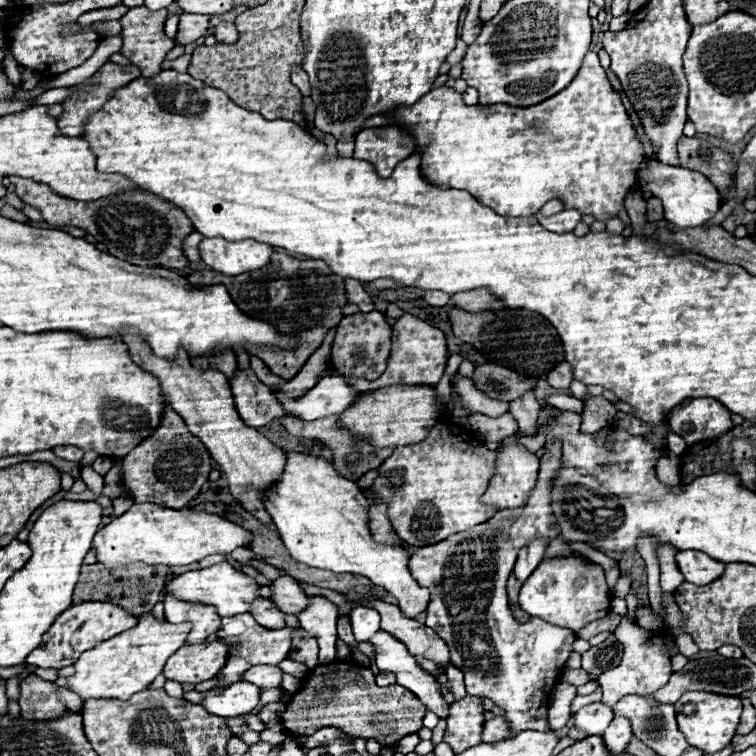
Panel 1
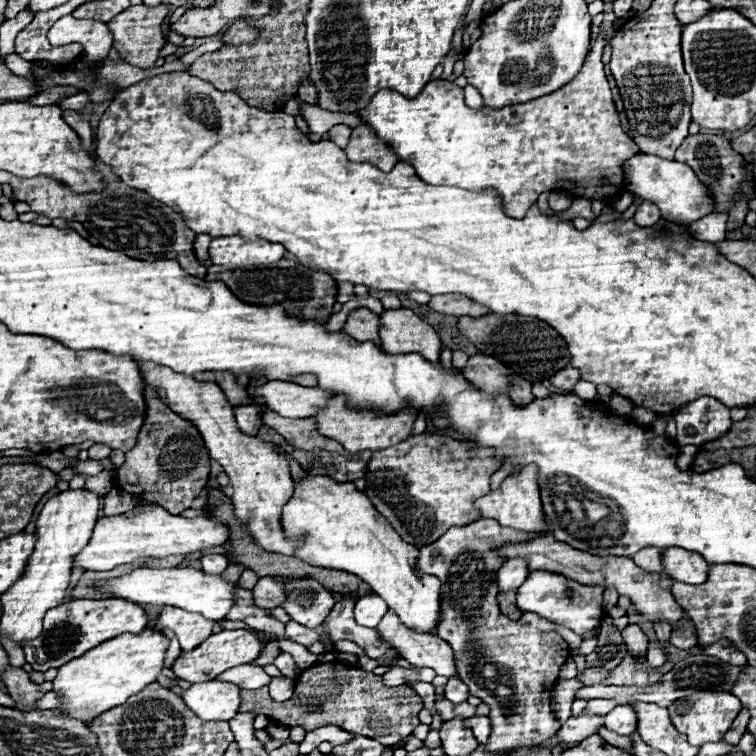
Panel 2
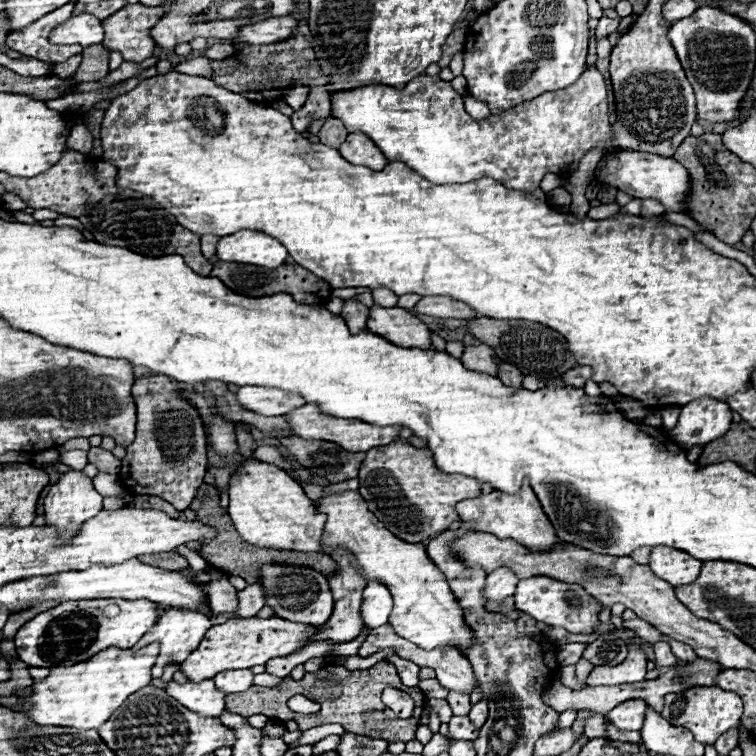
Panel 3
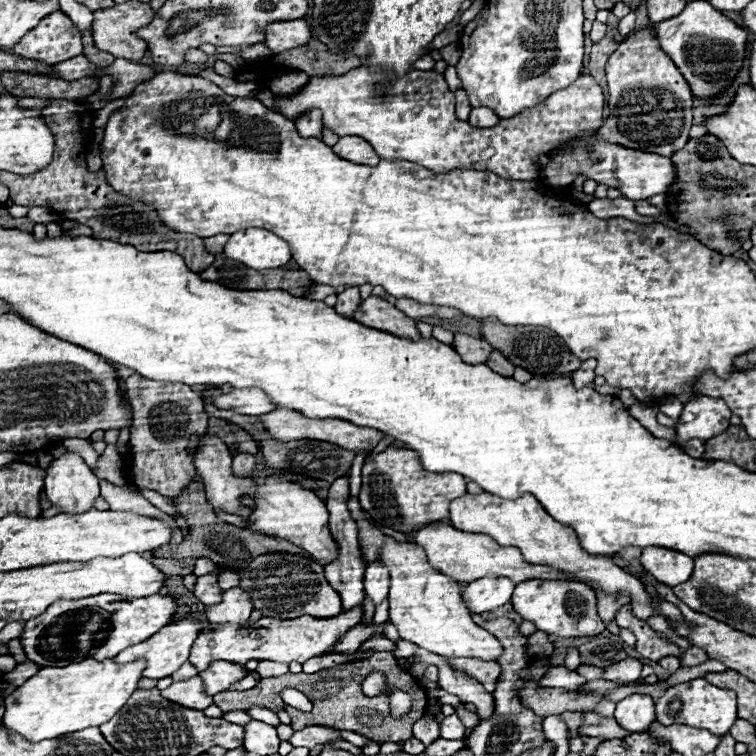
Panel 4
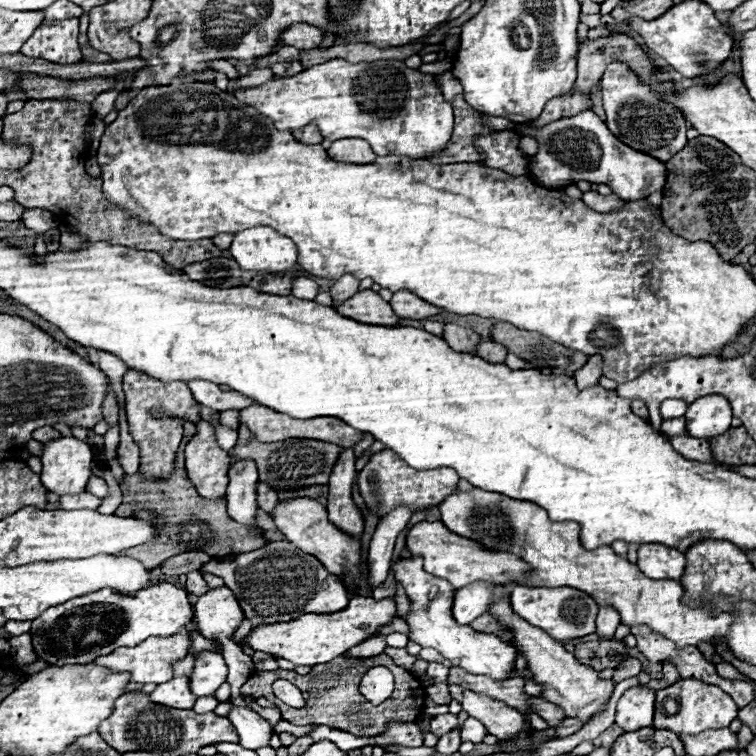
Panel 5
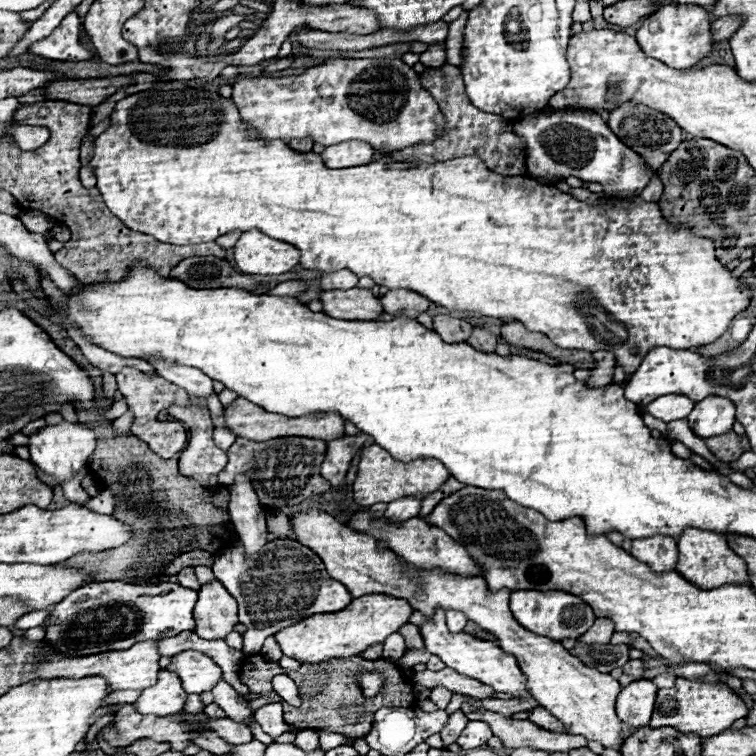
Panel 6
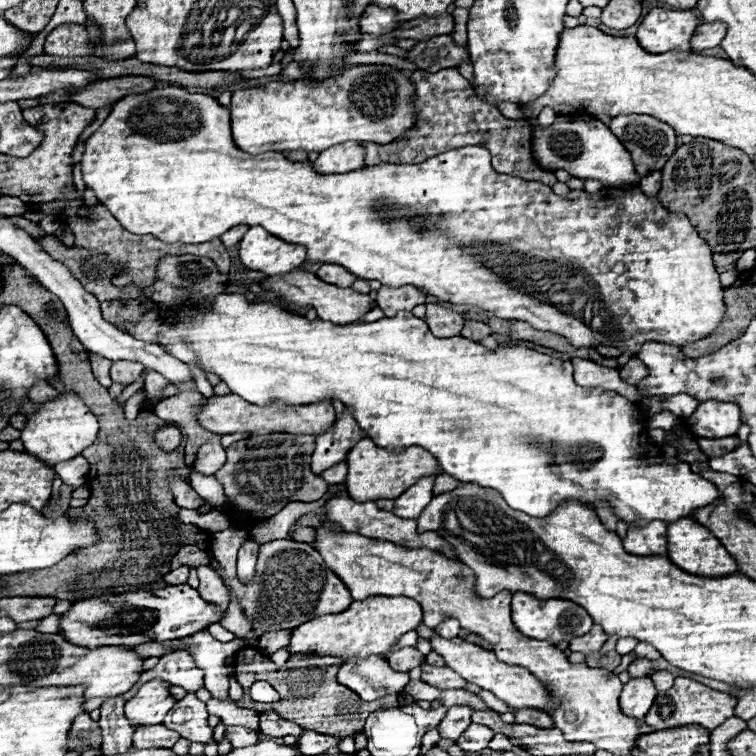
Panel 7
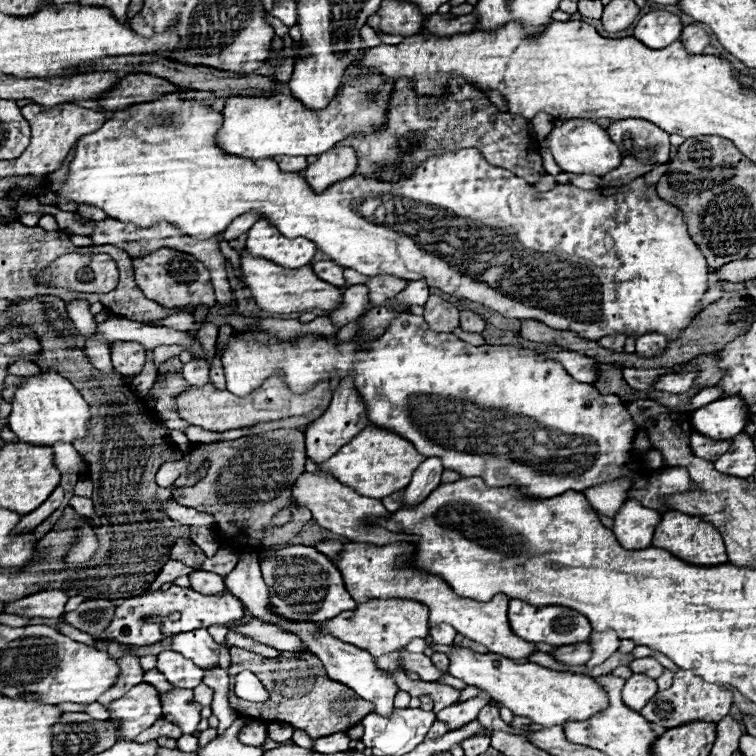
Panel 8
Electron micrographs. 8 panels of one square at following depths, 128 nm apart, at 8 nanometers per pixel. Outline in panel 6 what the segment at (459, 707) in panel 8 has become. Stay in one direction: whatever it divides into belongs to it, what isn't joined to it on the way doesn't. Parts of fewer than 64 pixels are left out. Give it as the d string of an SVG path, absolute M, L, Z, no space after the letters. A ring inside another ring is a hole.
M458 710L454 712L454 714L450 714L450 718L448 718L448 722L446 722L444 730L440 732L444 746L454 744L454 742L456 742L456 738L460 736L460 732L466 728L466 724L468 724L468 718L464 716L464 712L462 712L462 710Z

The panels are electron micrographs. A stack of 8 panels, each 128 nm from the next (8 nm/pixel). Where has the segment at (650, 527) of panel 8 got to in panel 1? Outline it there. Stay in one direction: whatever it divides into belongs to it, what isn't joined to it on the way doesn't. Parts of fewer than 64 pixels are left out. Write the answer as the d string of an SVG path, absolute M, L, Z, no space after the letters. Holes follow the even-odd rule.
M678 550L676 564L690 584L710 584L722 576L724 564L708 558L708 554L700 554L698 550Z

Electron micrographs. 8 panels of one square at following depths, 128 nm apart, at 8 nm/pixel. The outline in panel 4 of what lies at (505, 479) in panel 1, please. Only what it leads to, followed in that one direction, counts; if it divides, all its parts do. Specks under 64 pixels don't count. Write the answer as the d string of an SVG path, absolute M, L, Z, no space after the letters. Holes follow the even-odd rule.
M464 494L464 498L456 498L450 502L450 524L456 530L462 532L472 532L472 534L488 534L492 536L500 546L516 546L522 550L522 556L530 564L546 564L558 568L562 574L570 576L574 582L584 582L584 584L596 584L604 594L626 594L630 596L632 612L640 620L648 620L656 612L662 614L670 622L684 622L682 612L662 600L662 598L652 598L646 590L644 584L622 570L620 566L614 564L614 556L592 556L586 550L580 548L578 536L572 532L570 526L562 526L554 518L548 516L548 512L532 498L530 494L524 494L524 498L516 500L504 500L496 498L492 494Z

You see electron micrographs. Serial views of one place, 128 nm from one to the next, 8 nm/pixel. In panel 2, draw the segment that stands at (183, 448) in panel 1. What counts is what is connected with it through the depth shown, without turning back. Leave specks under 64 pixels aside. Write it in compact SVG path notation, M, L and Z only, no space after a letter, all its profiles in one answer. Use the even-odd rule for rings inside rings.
M144 388L146 418L138 434L136 446L126 452L126 462L116 470L118 486L142 500L164 506L170 514L180 514L192 506L192 500L206 488L210 464L208 450L196 426L172 412L158 396L156 388Z

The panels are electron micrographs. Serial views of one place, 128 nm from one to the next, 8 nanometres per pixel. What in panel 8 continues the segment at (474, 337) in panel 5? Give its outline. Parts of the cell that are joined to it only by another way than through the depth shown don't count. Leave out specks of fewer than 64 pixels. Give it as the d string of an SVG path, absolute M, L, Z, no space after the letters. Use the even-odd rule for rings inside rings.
M434 294L428 298L424 306L424 320L434 332L452 332L454 328L460 326L458 308Z

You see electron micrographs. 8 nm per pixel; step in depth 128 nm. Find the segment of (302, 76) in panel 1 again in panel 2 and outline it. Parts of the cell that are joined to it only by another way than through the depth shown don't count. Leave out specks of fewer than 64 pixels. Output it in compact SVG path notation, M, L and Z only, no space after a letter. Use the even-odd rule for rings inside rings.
M304 80L298 88L298 94L296 94L300 100L308 102L308 104L316 104L318 102L318 92L316 92L316 86L310 82L310 80Z

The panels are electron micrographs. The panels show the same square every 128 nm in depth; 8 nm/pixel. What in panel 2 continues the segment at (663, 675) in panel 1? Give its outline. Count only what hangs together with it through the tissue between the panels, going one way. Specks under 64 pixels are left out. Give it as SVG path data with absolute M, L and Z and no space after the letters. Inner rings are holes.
M626 654L624 662L610 672L608 684L618 684L618 686L650 686L652 682L660 680L660 674L656 674L656 668L650 668L646 660L640 664L632 660L632 656ZM588 700L584 712L588 712L590 716L604 716L608 714L616 704L614 702L604 702L604 700Z

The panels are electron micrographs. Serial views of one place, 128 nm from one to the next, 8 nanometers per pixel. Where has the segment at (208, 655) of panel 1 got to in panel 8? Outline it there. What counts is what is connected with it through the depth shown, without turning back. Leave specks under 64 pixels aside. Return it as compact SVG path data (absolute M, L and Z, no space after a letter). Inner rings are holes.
M370 600L364 604L358 604L356 610L348 610L344 614L338 614L332 618L332 622L322 622L322 632L332 634L340 638L342 642L354 644L360 650L370 652L372 656L390 654L396 650L402 650L408 642L414 638L426 638L428 636L428 606L416 602L416 600Z

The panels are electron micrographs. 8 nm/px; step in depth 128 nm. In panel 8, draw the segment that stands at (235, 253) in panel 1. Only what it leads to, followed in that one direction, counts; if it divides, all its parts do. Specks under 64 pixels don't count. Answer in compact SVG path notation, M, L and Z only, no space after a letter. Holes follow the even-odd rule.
M268 220L256 222L248 232L246 248L250 254L272 260L284 268L308 266L316 254L316 244L308 238L284 238Z

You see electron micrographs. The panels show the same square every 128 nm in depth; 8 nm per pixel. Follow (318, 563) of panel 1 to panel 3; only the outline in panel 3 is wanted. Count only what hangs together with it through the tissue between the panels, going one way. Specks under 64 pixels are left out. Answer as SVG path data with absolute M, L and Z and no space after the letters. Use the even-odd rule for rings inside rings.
M340 492L316 502L316 506L328 516L322 534L322 554L330 554L336 546L342 546L354 554L356 564L362 568L362 574L366 574L368 582L378 580L388 586L394 598L390 626L398 636L424 650L450 646L464 652L476 644L474 630L466 624L460 602L454 598L446 576L428 558L424 544L410 544L390 534L390 530L368 512L368 506L358 492Z

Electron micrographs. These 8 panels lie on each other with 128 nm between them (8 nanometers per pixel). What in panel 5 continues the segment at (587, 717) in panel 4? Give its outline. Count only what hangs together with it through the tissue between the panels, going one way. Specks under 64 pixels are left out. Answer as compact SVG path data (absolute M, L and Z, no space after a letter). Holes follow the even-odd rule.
M566 718L566 720L562 720L558 726L550 726L550 728L558 734L558 738L566 738L566 736L572 736L574 732L578 732L582 726L580 726L580 722Z

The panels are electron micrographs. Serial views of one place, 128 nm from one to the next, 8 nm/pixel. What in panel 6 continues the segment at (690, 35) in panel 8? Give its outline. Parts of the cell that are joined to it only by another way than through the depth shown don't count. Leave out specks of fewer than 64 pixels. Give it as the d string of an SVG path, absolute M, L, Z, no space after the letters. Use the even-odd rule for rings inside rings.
M718 18L716 22L710 24L710 32L712 32L712 42L722 42L722 40L728 40L734 30L740 26L740 20L738 18Z

